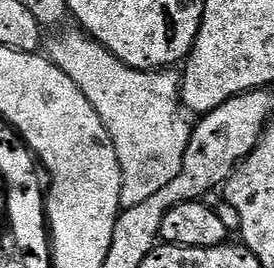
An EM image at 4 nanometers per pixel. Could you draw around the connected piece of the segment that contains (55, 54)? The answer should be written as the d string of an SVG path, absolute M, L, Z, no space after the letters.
M62 30L49 43L47 58L91 101L91 109L99 113L99 121L107 129L115 145L121 166L121 205L134 207L147 201L155 190L153 184L153 155L168 151L180 153L187 149L190 120L185 120L181 105L181 80L173 69L140 71L115 58L106 47L90 39L84 31Z

